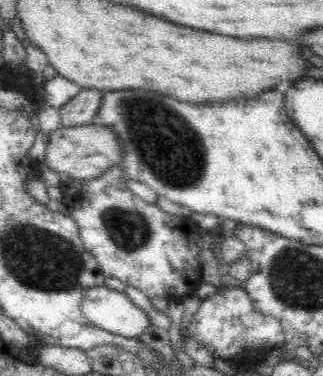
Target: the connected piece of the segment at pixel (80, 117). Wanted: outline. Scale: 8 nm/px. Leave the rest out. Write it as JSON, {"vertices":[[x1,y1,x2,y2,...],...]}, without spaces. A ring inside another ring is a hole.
{"vertices":[[80,89,66,104,58,108,61,127,72,128,93,123,100,106,102,91,96,89]]}

